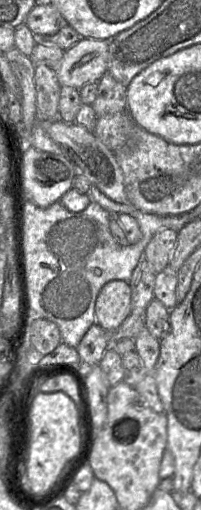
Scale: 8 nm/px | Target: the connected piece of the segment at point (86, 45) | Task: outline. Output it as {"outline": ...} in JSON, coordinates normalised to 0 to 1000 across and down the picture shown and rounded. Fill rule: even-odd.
{"outline":[[[413,75],[333,96],[274,131],[303,169],[398,175],[433,163],[488,161],[537,135],[537,78]]]}

